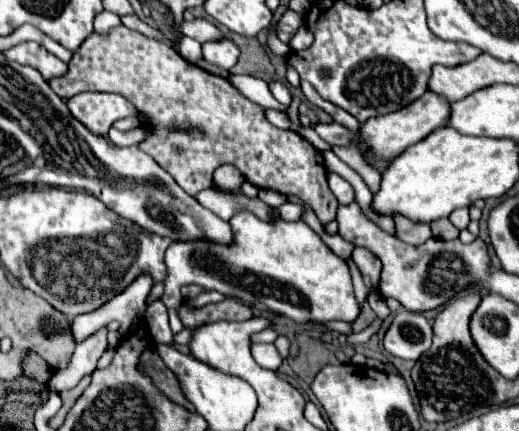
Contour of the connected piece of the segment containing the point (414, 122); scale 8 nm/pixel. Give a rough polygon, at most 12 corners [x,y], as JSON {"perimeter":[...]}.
{"perimeter":[[433,91],[369,119],[369,155],[395,159],[449,121],[451,103]]}

